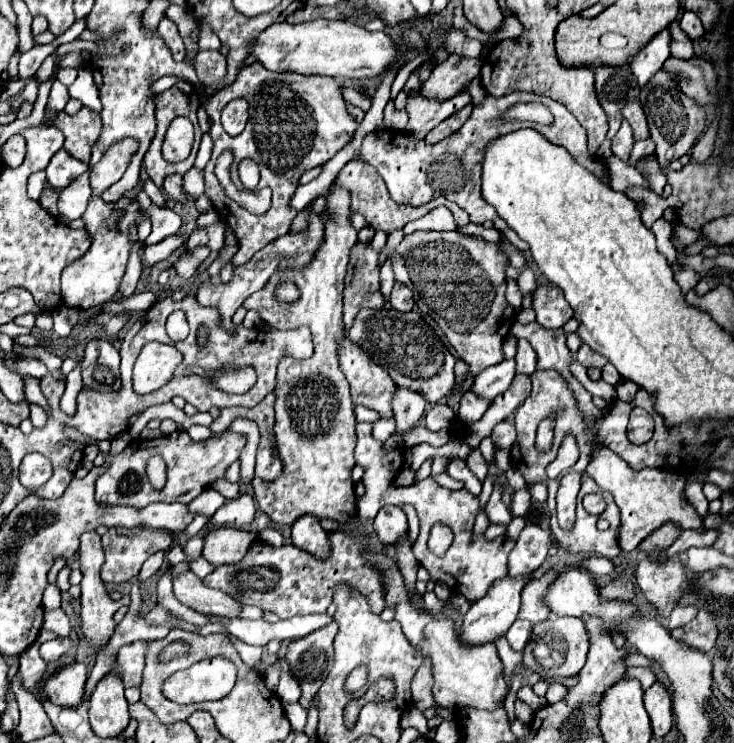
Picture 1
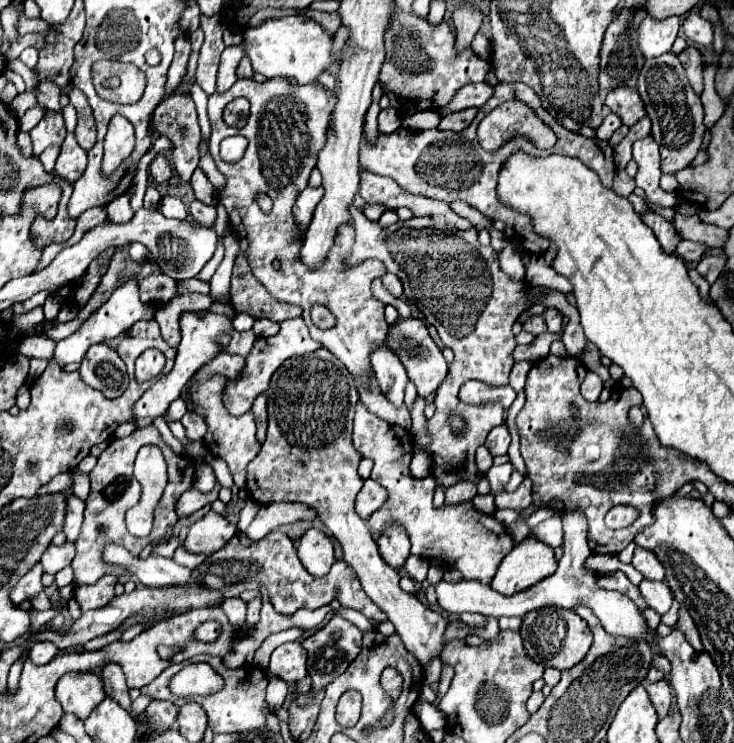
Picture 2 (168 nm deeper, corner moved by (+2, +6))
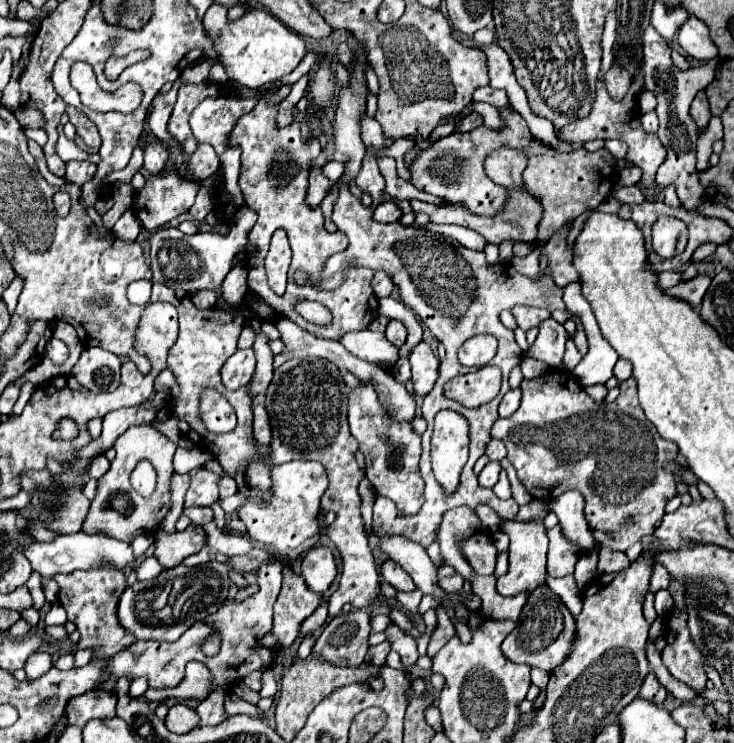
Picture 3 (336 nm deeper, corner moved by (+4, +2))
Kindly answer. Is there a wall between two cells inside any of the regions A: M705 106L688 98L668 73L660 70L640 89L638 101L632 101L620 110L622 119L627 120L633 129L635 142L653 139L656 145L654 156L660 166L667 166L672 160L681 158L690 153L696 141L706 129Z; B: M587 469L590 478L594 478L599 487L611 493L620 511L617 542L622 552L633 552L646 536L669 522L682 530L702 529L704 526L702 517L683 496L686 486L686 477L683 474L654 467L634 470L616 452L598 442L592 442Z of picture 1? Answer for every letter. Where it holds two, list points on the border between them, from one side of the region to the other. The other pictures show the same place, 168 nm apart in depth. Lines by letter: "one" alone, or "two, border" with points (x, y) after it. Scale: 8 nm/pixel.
A: two, border (639, 100), (646, 118), (650, 136)
B: one

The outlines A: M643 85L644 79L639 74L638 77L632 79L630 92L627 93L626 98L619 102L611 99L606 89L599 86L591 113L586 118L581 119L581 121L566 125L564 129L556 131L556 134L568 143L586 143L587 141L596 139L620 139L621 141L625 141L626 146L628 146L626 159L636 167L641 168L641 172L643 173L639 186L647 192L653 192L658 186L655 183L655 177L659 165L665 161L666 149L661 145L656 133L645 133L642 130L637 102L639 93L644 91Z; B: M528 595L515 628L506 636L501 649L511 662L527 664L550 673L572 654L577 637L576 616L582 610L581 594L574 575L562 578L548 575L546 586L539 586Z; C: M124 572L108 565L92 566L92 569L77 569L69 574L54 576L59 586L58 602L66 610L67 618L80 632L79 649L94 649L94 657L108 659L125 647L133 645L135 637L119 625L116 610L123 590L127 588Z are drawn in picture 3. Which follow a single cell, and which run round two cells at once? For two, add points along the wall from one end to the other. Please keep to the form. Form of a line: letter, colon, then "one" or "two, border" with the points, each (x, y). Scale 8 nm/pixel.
A: one
B: two, border (546, 584), (562, 601), (575, 617)
C: one

